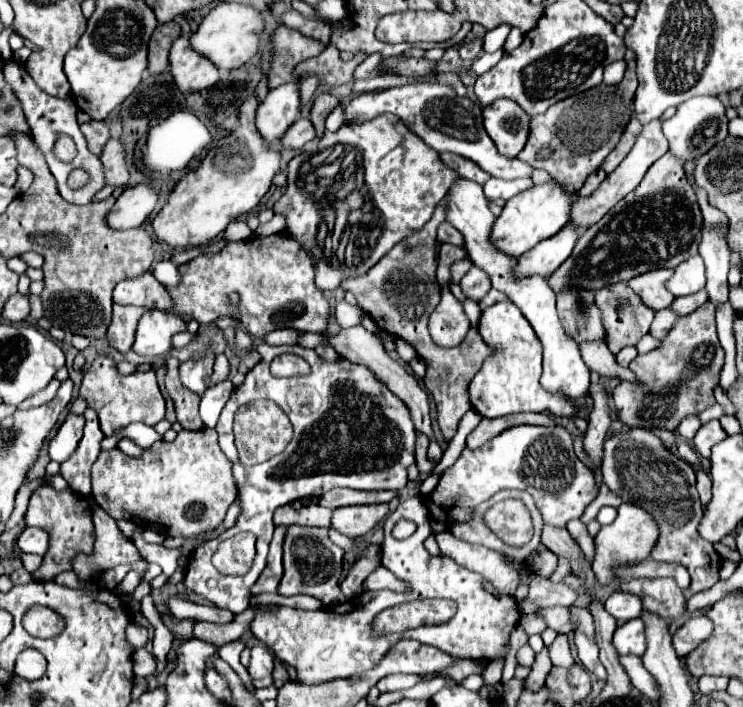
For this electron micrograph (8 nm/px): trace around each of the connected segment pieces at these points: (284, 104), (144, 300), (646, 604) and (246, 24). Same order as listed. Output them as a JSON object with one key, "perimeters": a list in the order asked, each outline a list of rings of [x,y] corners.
{"perimeters":[[[[283,84],[267,94],[257,108],[255,126],[265,142],[273,142],[285,134],[285,130],[299,118],[299,88],[295,84]]],[[[145,272],[133,280],[119,282],[113,290],[113,300],[115,304],[145,306],[161,312],[167,312],[173,306],[169,292],[163,286],[159,286],[151,272]]],[[[631,580],[623,584],[621,590],[637,594],[643,602],[643,608],[647,608],[649,612],[657,612],[659,616],[675,620],[685,612],[687,600],[675,580]]],[[[219,2],[217,6],[211,8],[211,12],[203,18],[199,28],[191,34],[189,44],[195,50],[199,50],[199,54],[207,56],[219,70],[233,70],[243,66],[249,58],[257,54],[261,26],[263,22],[261,22],[259,10],[255,10],[253,6]]]]}

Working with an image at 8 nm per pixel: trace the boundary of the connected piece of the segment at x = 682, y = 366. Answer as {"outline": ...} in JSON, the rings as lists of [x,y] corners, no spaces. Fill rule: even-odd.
{"outline":[[[705,302],[695,312],[677,318],[659,348],[637,356],[629,364],[637,382],[621,380],[611,394],[619,422],[629,428],[675,430],[683,418],[711,408],[715,404],[713,390],[719,384],[723,356],[715,326],[715,306]]]}

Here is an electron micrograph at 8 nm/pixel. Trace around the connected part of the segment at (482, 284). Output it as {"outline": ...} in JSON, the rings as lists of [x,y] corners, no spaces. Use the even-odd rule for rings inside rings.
{"outline":[[[473,266],[473,268],[461,278],[459,286],[461,286],[465,298],[471,298],[471,300],[475,300],[475,302],[481,302],[481,298],[487,296],[487,290],[491,288],[491,280],[489,280],[489,276],[487,276],[481,268]]]}

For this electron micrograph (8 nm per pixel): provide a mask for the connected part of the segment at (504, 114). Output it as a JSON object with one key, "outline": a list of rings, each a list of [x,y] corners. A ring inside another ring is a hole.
{"outline":[[[503,98],[483,108],[483,128],[507,158],[515,158],[523,150],[529,136],[529,120],[513,100]]]}

